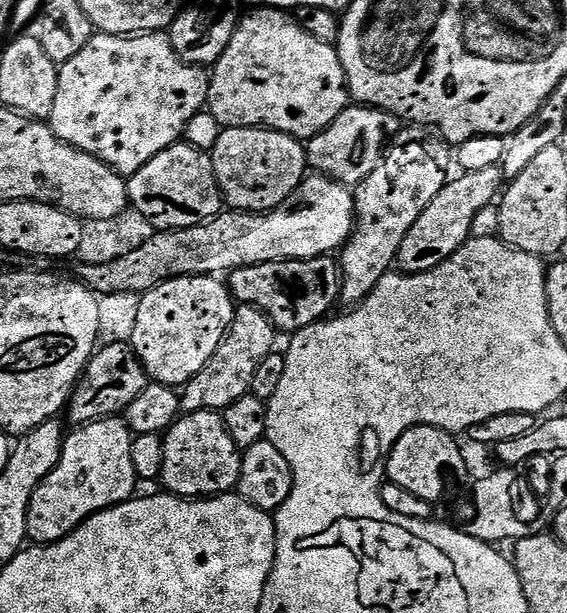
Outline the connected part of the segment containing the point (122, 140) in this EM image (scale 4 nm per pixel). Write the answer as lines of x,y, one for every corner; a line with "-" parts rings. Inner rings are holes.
96,32
78,56
60,66
58,96
54,96
50,125
62,141
102,159
116,173
131,176
150,164
154,156
184,138
186,124
205,109
209,81
210,74
205,67
180,59
167,33
145,32
129,36

